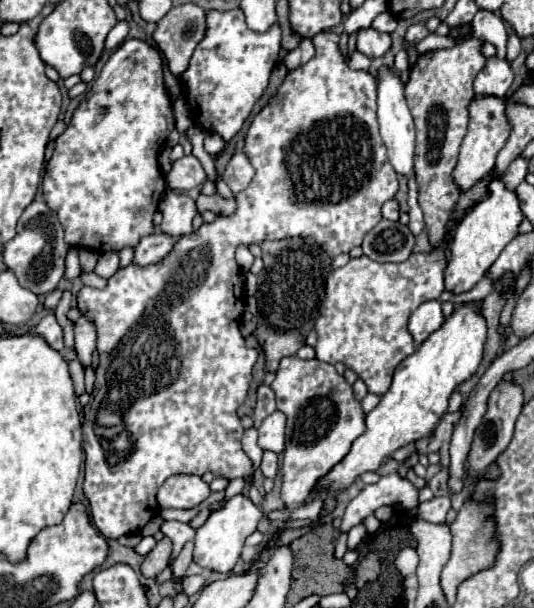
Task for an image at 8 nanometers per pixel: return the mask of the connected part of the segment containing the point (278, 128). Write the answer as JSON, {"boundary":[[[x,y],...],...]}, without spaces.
{"boundary":[[[319,32],[317,36],[311,38],[313,46],[315,46],[315,56],[291,70],[285,78],[285,82],[279,86],[279,92],[271,98],[271,102],[255,116],[247,138],[245,138],[245,146],[243,152],[249,158],[249,162],[255,168],[255,178],[251,180],[251,184],[239,192],[237,198],[237,210],[231,216],[219,216],[215,222],[211,224],[203,224],[197,232],[185,234],[177,240],[177,244],[173,246],[173,250],[169,252],[169,256],[165,256],[161,262],[157,264],[149,264],[149,266],[137,266],[137,264],[129,264],[125,268],[119,268],[109,280],[107,286],[103,290],[97,288],[89,288],[83,286],[77,292],[77,306],[81,310],[81,314],[93,322],[95,332],[97,332],[97,352],[99,352],[99,366],[95,370],[95,390],[91,392],[91,400],[87,406],[83,406],[83,450],[85,450],[85,480],[83,480],[83,494],[89,502],[89,510],[91,510],[91,522],[93,526],[99,530],[101,536],[117,540],[123,534],[137,534],[139,530],[143,530],[143,526],[155,518],[159,514],[159,504],[155,500],[157,490],[161,488],[161,484],[173,476],[173,474],[195,474],[195,476],[203,476],[205,472],[213,472],[215,476],[225,476],[229,480],[245,476],[251,478],[253,474],[253,464],[247,458],[247,454],[241,448],[241,436],[243,436],[243,426],[239,422],[237,416],[237,408],[243,404],[249,384],[251,384],[251,370],[253,364],[257,360],[257,350],[249,350],[245,346],[245,340],[239,332],[239,320],[243,314],[243,306],[245,306],[245,292],[243,292],[243,274],[237,268],[235,262],[235,250],[239,244],[259,244],[263,240],[287,240],[287,238],[303,238],[303,242],[319,246],[321,250],[325,250],[331,258],[349,252],[351,248],[359,246],[363,242],[363,236],[383,218],[381,216],[381,206],[391,200],[397,190],[399,190],[399,180],[397,180],[397,172],[395,168],[389,164],[387,158],[387,148],[379,136],[379,124],[377,124],[377,82],[369,72],[363,70],[351,70],[347,66],[347,60],[341,56],[337,42],[339,36],[335,32]]]}

